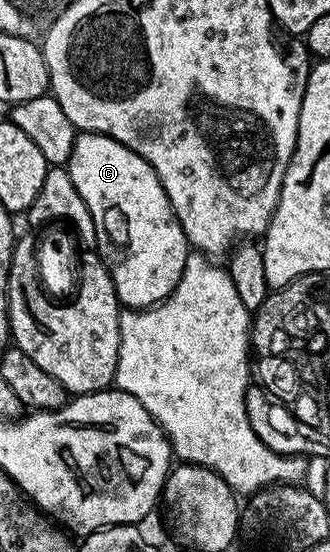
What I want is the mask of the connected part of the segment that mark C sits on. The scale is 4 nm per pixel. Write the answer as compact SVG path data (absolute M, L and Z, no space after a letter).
M83 131L75 141L67 170L99 232L96 250L113 278L118 304L125 309L144 309L162 303L179 285L191 248L155 169L111 136Z

